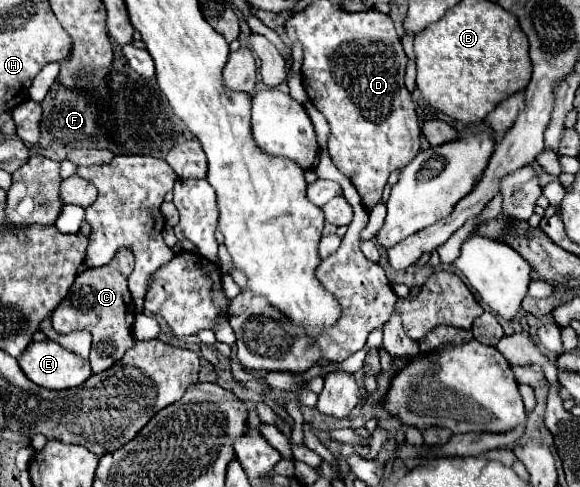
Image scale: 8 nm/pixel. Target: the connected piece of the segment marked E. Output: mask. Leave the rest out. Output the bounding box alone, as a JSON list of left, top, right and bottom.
[19,339,91,389]

